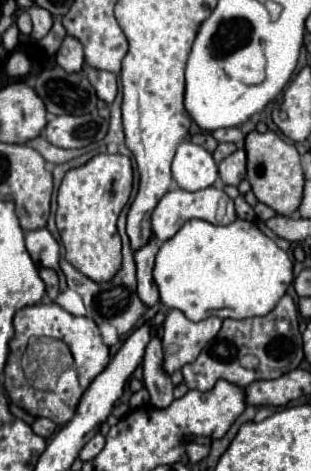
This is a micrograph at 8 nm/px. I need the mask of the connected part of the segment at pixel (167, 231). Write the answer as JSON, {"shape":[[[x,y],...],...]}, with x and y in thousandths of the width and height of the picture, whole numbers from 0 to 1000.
{"shape":[[[662,397],[662,401],[624,406],[624,410],[605,410],[592,401],[540,406],[489,452],[489,490],[495,490],[502,507],[514,516],[527,516],[547,503],[559,503],[572,495],[572,486],[605,465],[650,465],[650,469],[669,469],[669,473],[688,473],[688,478],[733,478],[733,473],[759,469],[752,427],[740,418],[727,418],[727,410],[714,401],[695,401],[695,397]]]}

